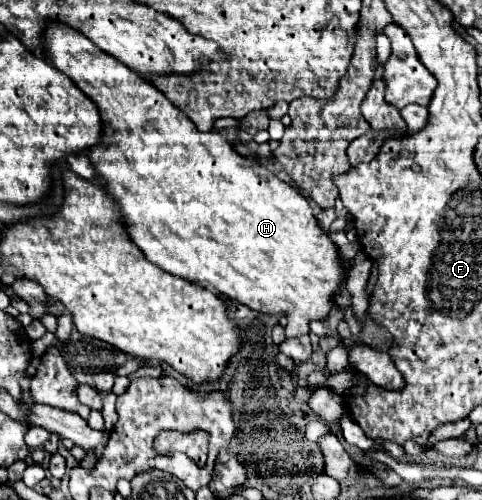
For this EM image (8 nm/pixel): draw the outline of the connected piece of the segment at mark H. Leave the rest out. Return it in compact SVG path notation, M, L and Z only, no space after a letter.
M52 22L44 34L44 42L46 42L46 50L48 50L48 58L52 60L52 64L64 72L88 98L92 98L100 110L102 122L104 122L104 134L102 140L104 144L96 146L96 150L88 152L88 158L94 166L94 170L108 182L106 192L118 202L120 210L122 210L122 218L128 226L128 234L132 238L132 242L144 252L144 256L160 266L162 270L184 278L192 284L202 284L204 288L210 288L212 292L222 294L224 298L230 300L238 300L240 304L248 306L250 310L256 310L260 314L284 314L288 316L288 336L298 336L298 334L308 334L310 332L310 322L312 320L320 320L324 322L334 306L334 296L340 292L346 272L350 268L348 262L344 262L340 258L338 246L330 240L330 236L322 230L322 226L318 224L318 220L312 214L312 208L308 204L308 200L294 190L290 184L282 182L278 176L274 176L270 170L266 170L260 162L250 160L250 158L242 158L224 136L220 136L218 132L198 132L196 126L186 118L186 114L182 114L154 84L146 82L144 78L140 78L138 74L134 74L128 66L122 66L122 62L118 62L116 58L110 58L110 54L98 50L98 46L94 46L84 34L78 34L76 30L72 30L70 26L64 26L60 22Z

